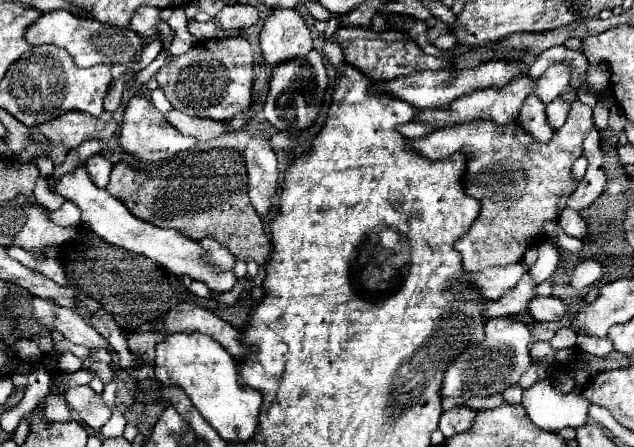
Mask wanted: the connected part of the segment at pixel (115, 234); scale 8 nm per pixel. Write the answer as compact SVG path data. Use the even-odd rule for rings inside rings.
M79 166L73 172L65 174L61 178L61 182L53 190L57 194L61 194L63 198L75 202L81 208L81 222L87 224L87 228L91 228L105 242L109 242L113 246L119 246L119 248L123 248L127 252L147 256L147 258L159 262L161 266L165 266L175 276L187 274L193 280L203 280L213 292L227 292L227 290L231 290L235 286L237 278L235 278L235 274L231 270L215 272L209 264L203 262L203 252L199 252L197 242L189 240L187 236L183 236L177 230L159 228L159 226L153 226L153 224L149 224L145 220L139 220L137 216L133 216L127 210L127 206L123 202L113 198L107 190L95 188L95 184L91 182L91 178L87 176L87 170L83 166Z

